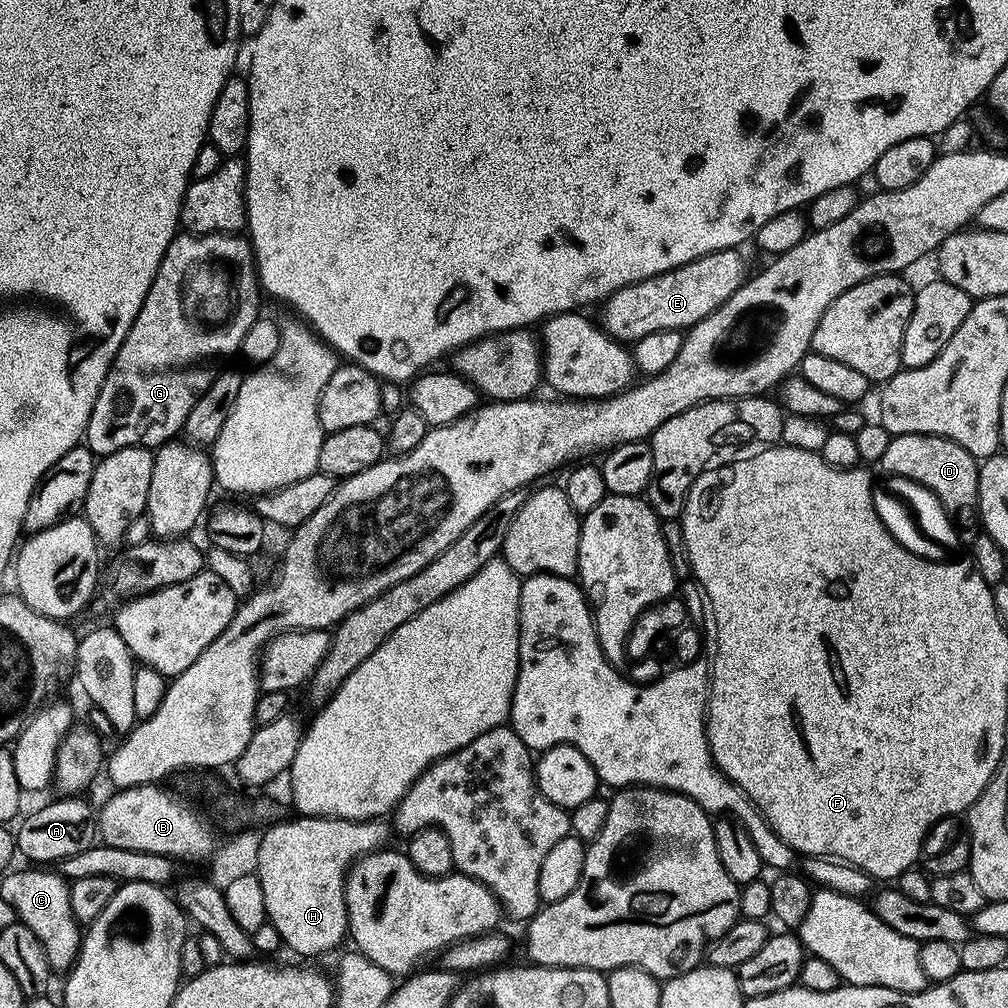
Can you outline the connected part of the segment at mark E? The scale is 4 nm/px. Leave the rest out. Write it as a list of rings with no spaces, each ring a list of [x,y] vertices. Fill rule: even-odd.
[[[723,248],[721,252],[711,252],[689,264],[678,266],[661,276],[651,276],[637,284],[628,284],[619,288],[613,296],[603,301],[604,322],[602,328],[613,340],[619,342],[635,342],[644,335],[654,334],[655,331],[687,330],[692,328],[702,318],[706,318],[718,306],[722,306],[744,285],[750,269],[744,265],[744,260],[739,256],[736,248]]]

